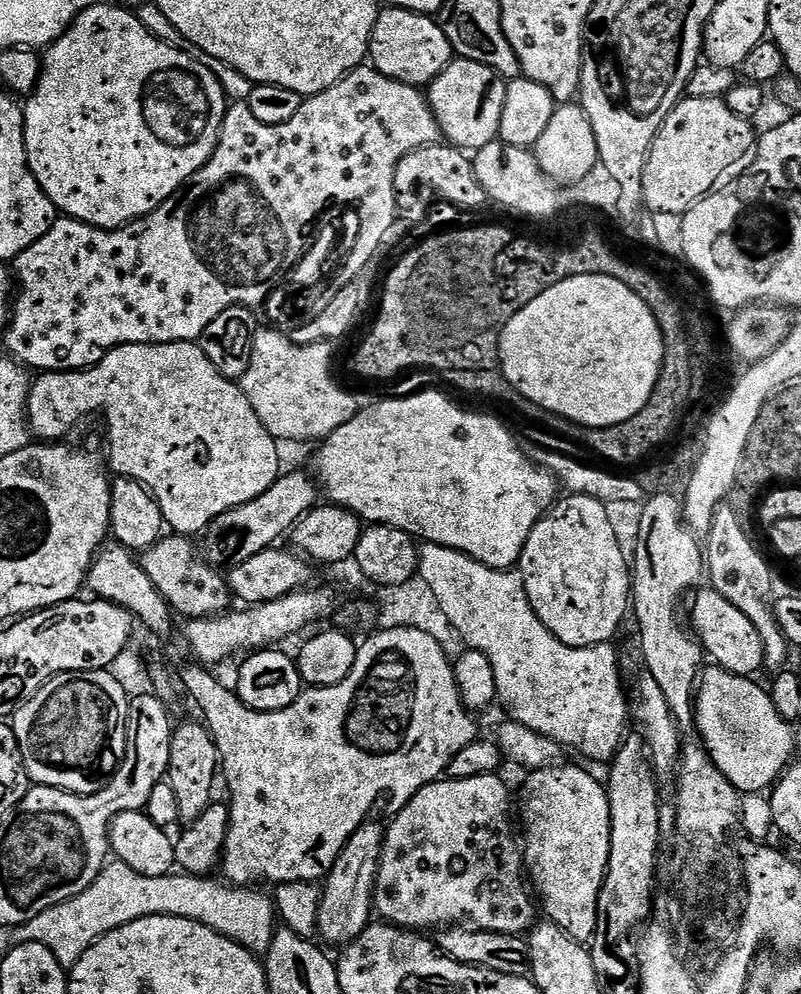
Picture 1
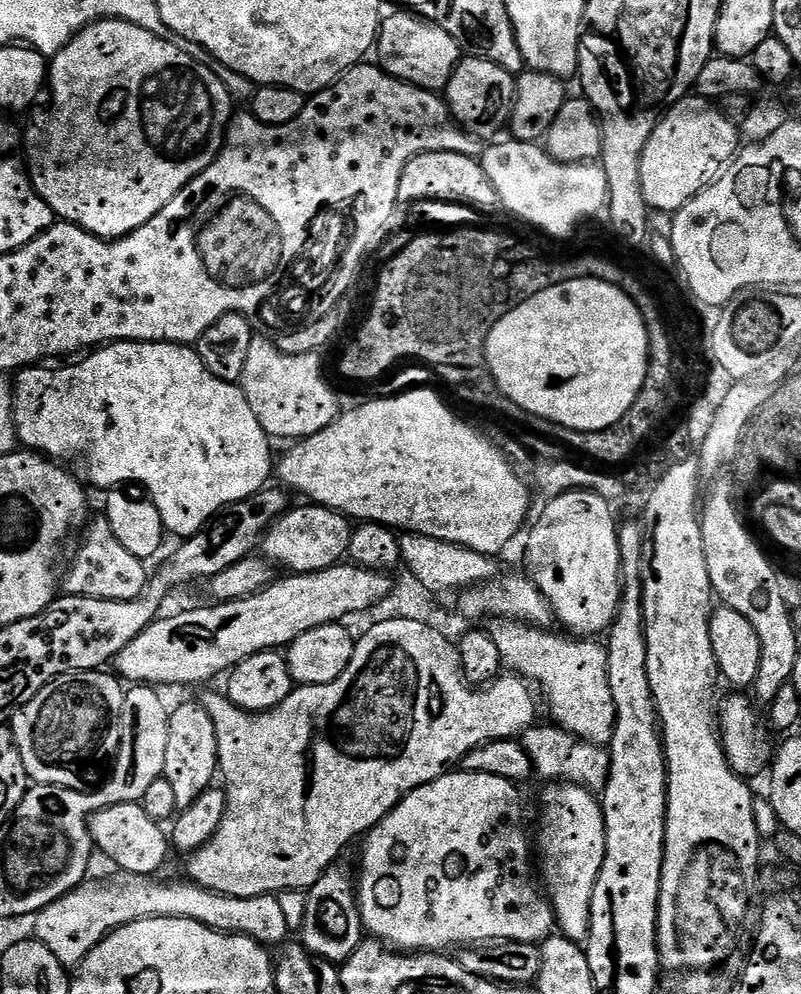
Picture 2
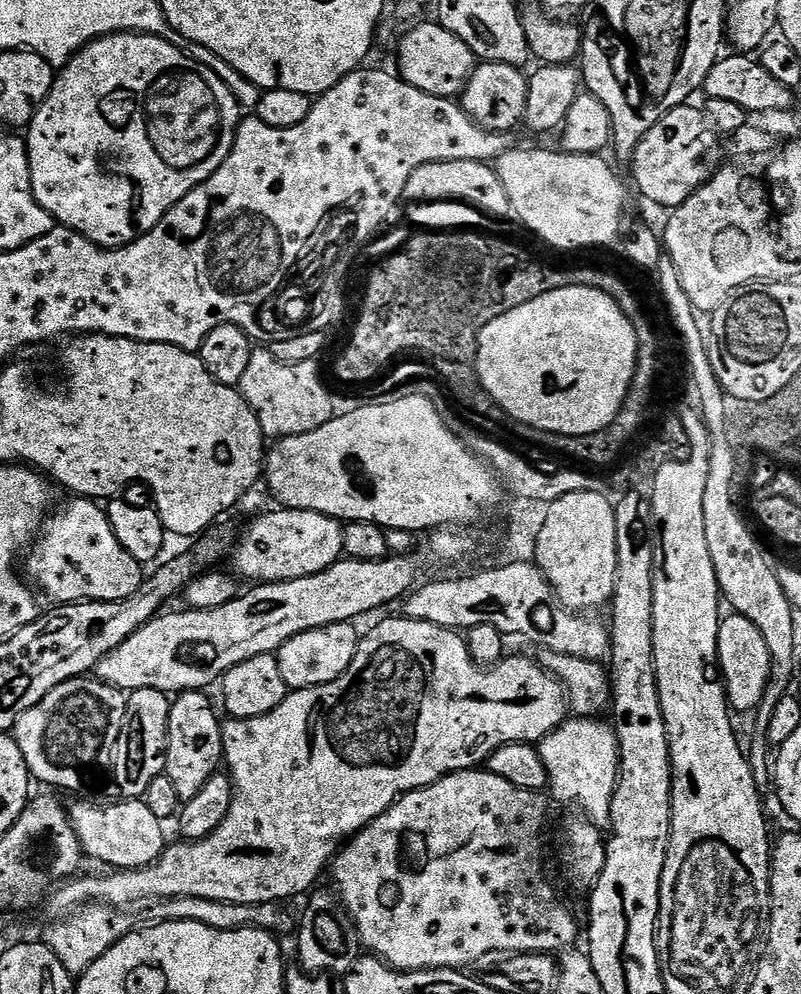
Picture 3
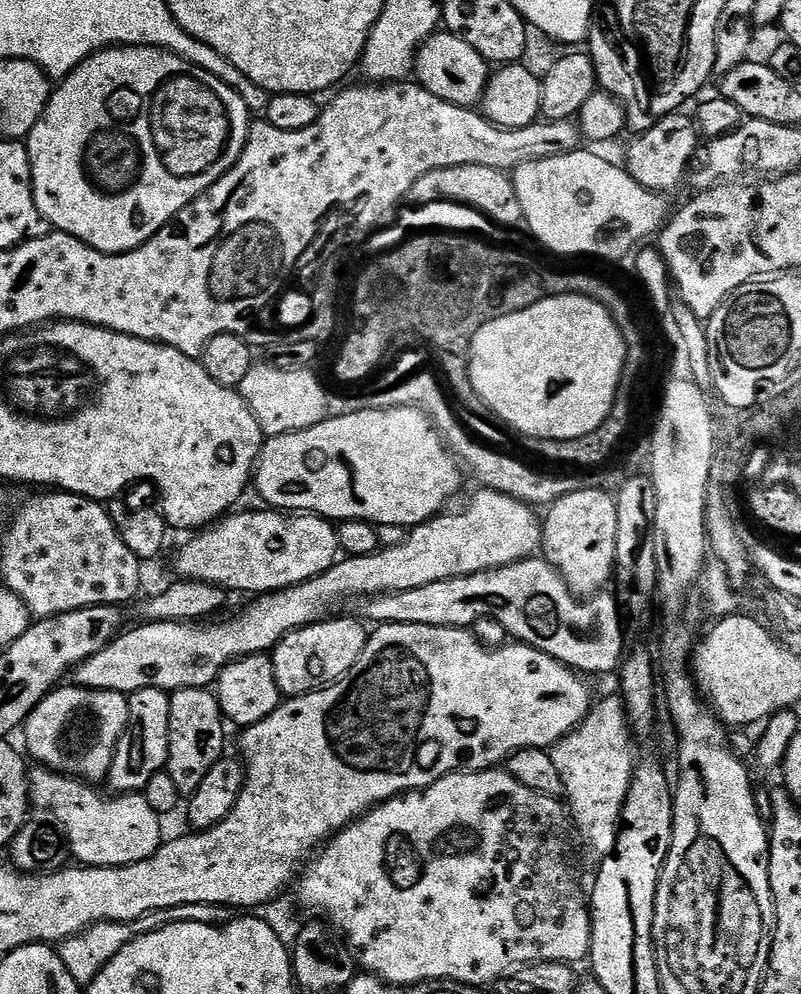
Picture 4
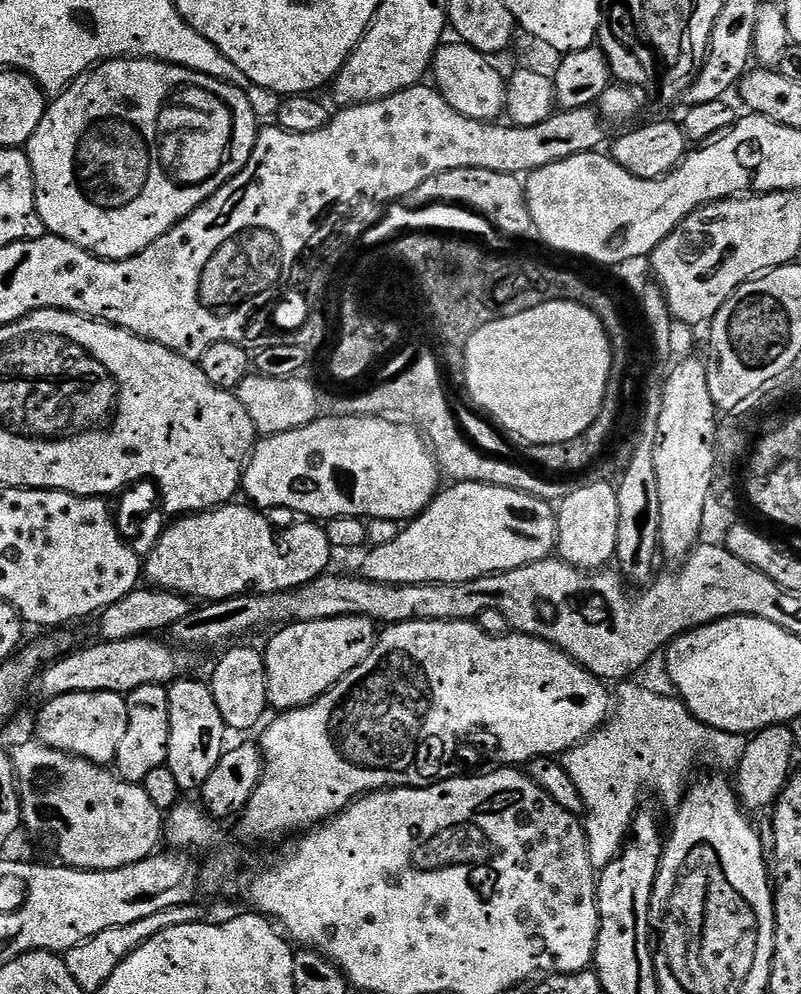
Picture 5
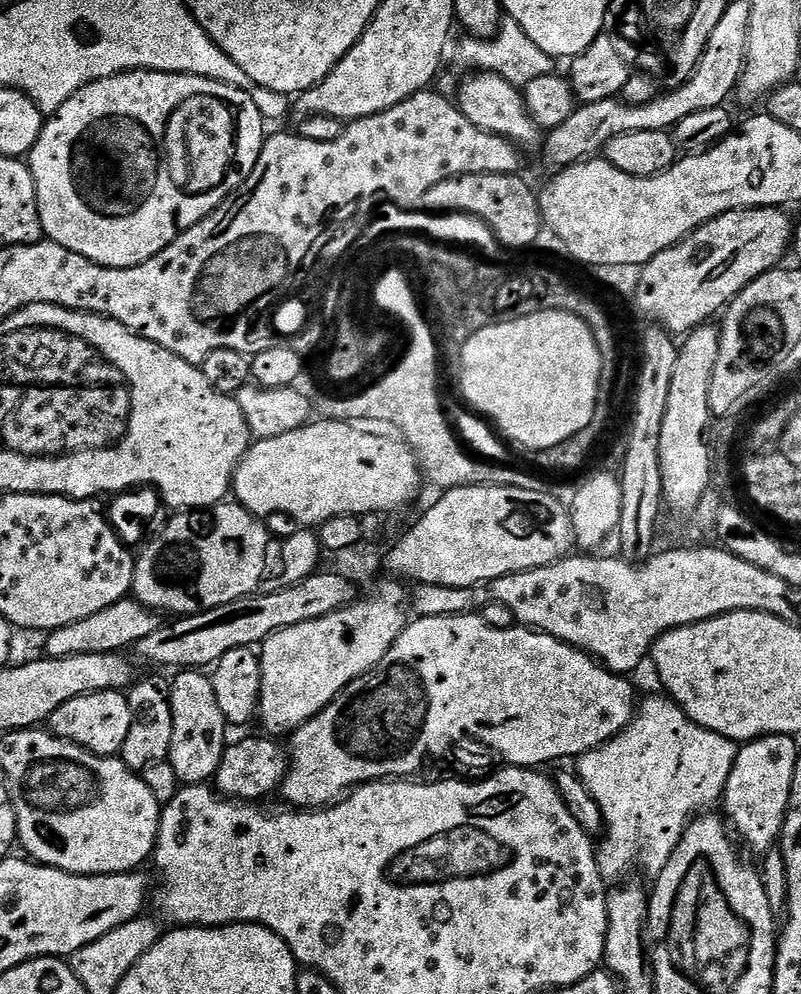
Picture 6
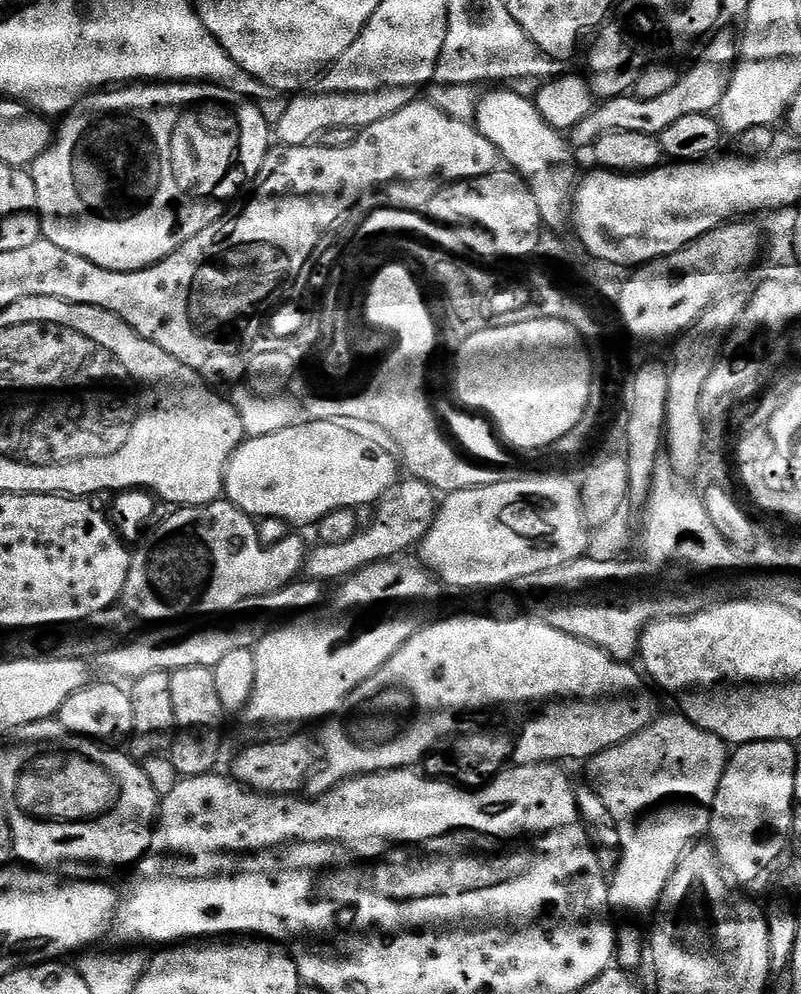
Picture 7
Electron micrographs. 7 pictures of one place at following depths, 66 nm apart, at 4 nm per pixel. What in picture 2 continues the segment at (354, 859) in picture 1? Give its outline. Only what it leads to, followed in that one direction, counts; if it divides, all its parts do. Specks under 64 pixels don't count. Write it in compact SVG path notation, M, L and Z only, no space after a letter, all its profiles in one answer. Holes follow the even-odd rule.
M345 862L331 864L322 878L306 892L306 918L298 930L299 939L317 960L343 965L366 939L364 923L360 917L360 901L356 898L357 881L354 868Z

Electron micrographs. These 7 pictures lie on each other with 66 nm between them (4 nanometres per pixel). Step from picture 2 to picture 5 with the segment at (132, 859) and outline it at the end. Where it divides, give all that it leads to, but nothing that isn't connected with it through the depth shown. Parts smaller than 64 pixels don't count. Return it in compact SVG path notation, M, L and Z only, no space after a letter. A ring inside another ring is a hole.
M31 739L10 752L20 795L20 819L25 829L56 844L65 865L105 872L144 860L161 847L166 820L140 784L121 780L107 767Z

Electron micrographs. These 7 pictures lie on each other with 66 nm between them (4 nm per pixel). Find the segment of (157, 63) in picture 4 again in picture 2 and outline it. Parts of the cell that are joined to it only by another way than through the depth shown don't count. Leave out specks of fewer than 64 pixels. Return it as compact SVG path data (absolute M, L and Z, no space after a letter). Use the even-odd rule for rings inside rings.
M96 20L83 28L57 56L51 57L46 88L49 93L52 91L52 101L45 112L40 112L33 118L28 136L26 132L26 164L32 187L36 195L48 203L53 217L66 224L77 224L82 230L103 240L120 240L146 226L146 222L150 222L150 218L154 218L154 214L158 214L162 206L166 206L166 202L174 198L174 194L178 194L189 182L198 178L198 174L202 174L202 170L206 170L206 166L210 166L210 162L214 162L214 158L218 158L218 154L224 149L228 121L234 115L234 97L226 90L226 86L222 86L222 82L218 82L218 78L214 78L214 74L210 74L206 66L202 66L202 62L194 62L194 58L178 50L171 39L150 34L150 30L142 30L142 26L125 20Z

